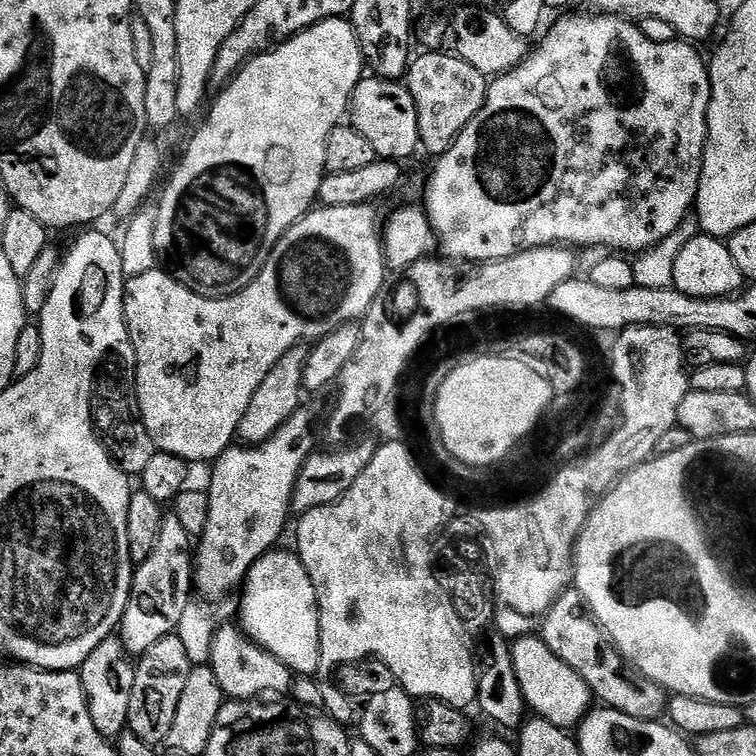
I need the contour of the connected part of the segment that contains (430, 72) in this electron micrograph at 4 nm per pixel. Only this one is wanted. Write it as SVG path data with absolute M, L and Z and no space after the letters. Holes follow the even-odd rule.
M431 50L417 55L408 65L406 85L417 107L419 147L439 158L450 150L450 146L466 130L466 126L482 110L488 93L489 77L482 75L470 62L448 52ZM420 56L420 57L419 57Z

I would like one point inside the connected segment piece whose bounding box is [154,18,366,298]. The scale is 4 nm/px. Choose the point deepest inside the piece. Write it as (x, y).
(254, 168)

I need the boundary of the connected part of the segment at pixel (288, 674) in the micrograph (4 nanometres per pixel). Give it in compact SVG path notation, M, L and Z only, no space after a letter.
M239 627L220 628L213 634L208 644L207 663L218 678L228 700L255 701L263 692L284 692L291 689L294 674L276 656L272 656L258 645L252 643Z

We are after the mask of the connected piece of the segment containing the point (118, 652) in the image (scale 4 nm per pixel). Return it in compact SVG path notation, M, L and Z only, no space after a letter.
M119 635L108 636L98 647L82 662L78 669L82 690L88 699L90 719L98 730L109 742L115 741L117 736L123 734L128 726L130 714L130 690L134 690L134 674L136 664L133 657L124 649Z

